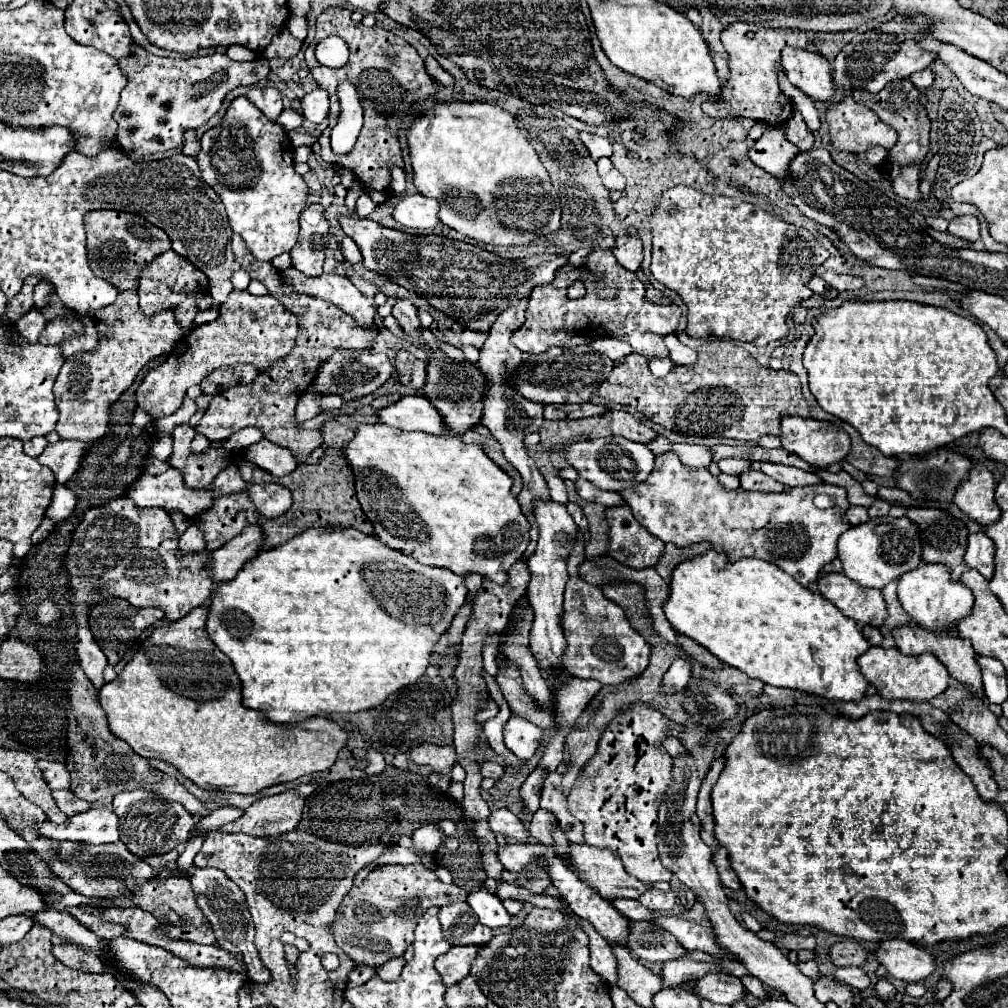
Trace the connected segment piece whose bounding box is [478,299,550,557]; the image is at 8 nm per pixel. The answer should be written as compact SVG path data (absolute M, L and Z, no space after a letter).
M526 299L520 301L520 305L512 305L504 313L500 313L500 317L496 319L496 323L492 325L492 329L488 333L488 339L486 339L484 347L480 349L478 369L486 377L486 391L482 395L482 407L484 407L482 409L482 425L486 425L492 431L492 435L500 441L504 457L518 469L518 473L524 479L524 489L520 491L518 501L522 505L524 515L528 517L528 521L532 525L532 529L530 529L530 545L528 545L528 549L524 553L524 557L530 557L532 551L536 549L536 541L538 541L538 529L536 529L536 521L534 521L534 515L532 515L532 501L536 497L550 497L550 495L548 495L548 485L546 485L544 477L540 475L540 471L534 465L534 459L526 455L526 449L522 445L522 439L528 433L538 431L538 427L544 421L542 405L522 397L516 391L516 385L514 385L514 375L516 375L516 371L522 365L522 351L516 349L510 339L512 339L512 333L524 325L524 311L526 311Z

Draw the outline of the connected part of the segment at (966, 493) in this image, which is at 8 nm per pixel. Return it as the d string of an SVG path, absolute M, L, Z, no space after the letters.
M974 465L956 493L954 503L976 523L988 527L1000 517L1000 509L994 501L994 477L984 465Z

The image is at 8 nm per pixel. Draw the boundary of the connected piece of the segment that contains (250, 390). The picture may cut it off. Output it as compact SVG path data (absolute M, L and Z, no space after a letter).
M236 235L232 237L232 251L234 251L234 257L240 263L240 267L250 275L250 279L258 279L260 283L264 283L268 293L272 297L276 297L288 311L292 311L298 317L300 333L298 333L298 339L296 339L292 353L288 353L286 359L276 361L276 365L272 365L272 369L268 373L258 375L256 381L252 381L250 385L236 385L236 387L230 387L222 393L214 395L206 413L202 415L200 423L196 425L196 433L206 435L210 441L222 441L222 439L228 439L232 433L236 433L248 425L254 425L264 433L264 439L292 449L292 453L302 461L316 447L320 447L322 437L318 431L298 429L298 425L294 421L296 401L314 383L318 369L334 351L368 349L370 335L350 315L346 315L340 307L336 307L328 301L316 299L316 297L298 295L292 289L284 287L284 279L280 277L280 271L276 271L272 267L272 263L256 261L248 253L244 241L240 241L240 237L236 237Z

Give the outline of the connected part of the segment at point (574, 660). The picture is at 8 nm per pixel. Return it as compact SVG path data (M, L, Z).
M578 529L568 557L569 580L564 591L564 613L560 615L560 625L568 643L562 653L562 665L574 677L596 679L604 685L618 685L640 675L640 671L648 667L650 645L630 627L620 605L606 599L600 587L580 579L578 567L584 560L584 536Z

